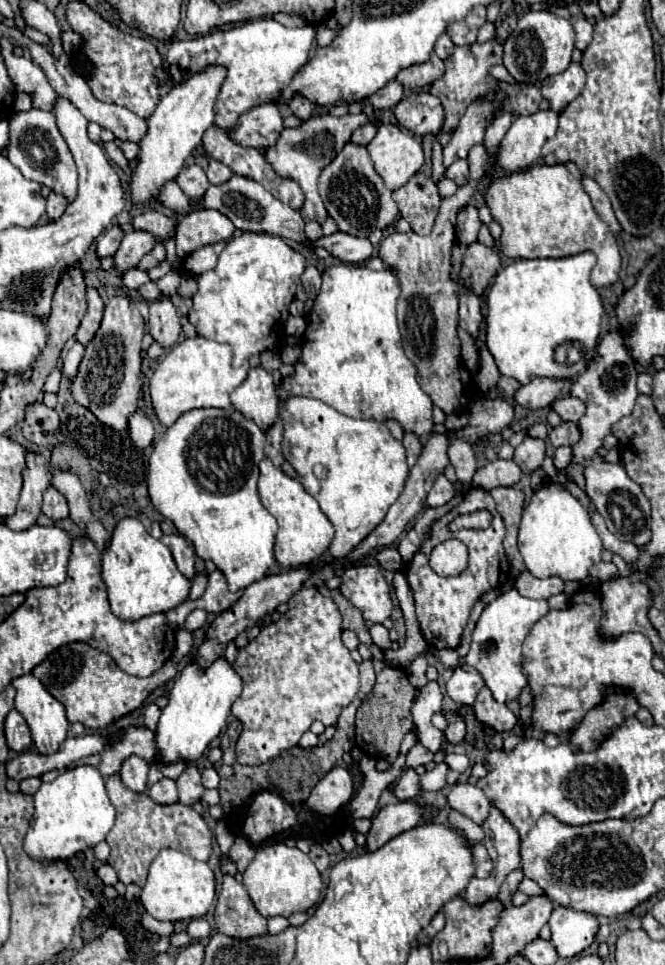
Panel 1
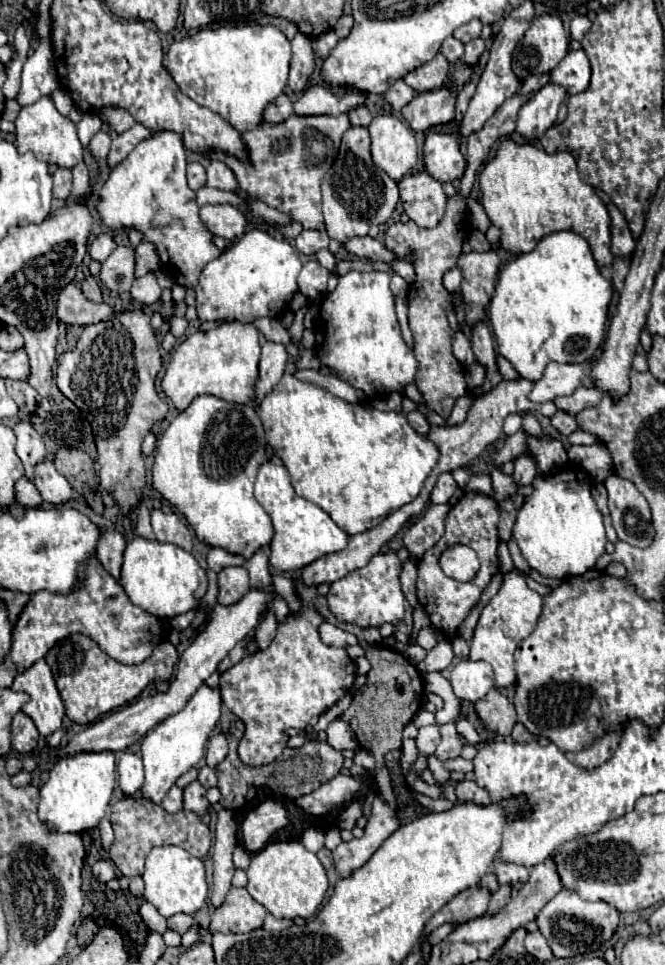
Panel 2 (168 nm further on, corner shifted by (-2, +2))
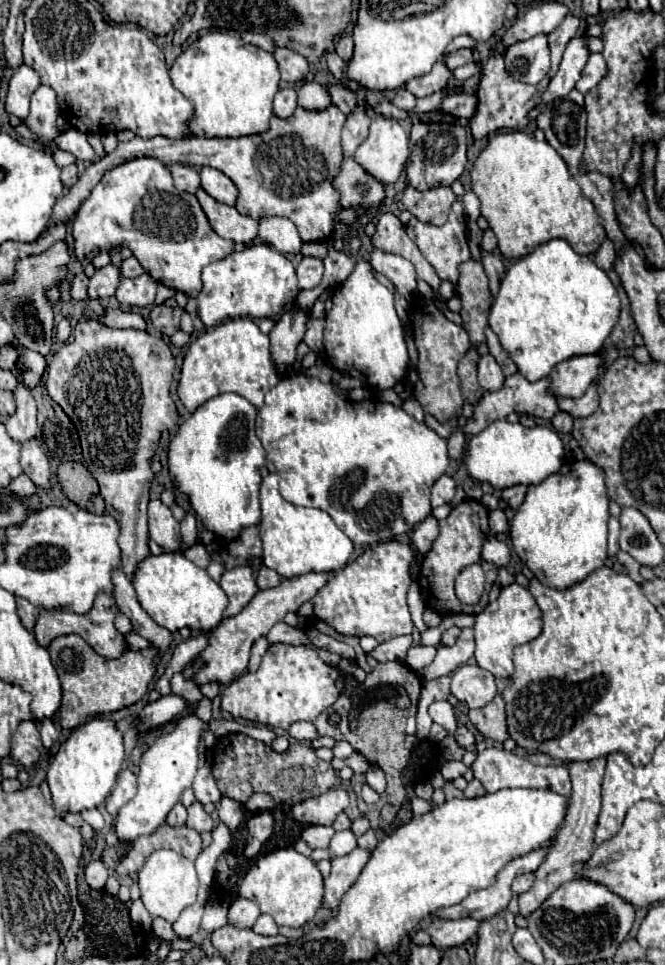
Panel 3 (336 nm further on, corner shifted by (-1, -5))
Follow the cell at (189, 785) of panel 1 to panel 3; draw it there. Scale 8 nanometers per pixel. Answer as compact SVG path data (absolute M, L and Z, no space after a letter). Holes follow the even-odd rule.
M195 800L195 802L187 808L187 812L189 812L189 818L187 818L187 826L189 826L189 828L195 828L197 832L213 830L213 820L211 820L211 816L205 812L205 808L203 808L201 802Z

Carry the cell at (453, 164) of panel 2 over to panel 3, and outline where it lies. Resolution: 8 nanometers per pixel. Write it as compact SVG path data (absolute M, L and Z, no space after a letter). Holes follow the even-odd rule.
M415 122L411 128L411 156L407 160L405 172L407 182L413 188L431 190L439 186L451 186L465 170L467 164L467 132L453 124L423 124Z

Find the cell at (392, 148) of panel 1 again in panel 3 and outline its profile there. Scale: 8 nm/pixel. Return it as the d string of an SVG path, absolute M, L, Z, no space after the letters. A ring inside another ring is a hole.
M377 116L367 140L357 148L355 160L383 184L393 184L409 158L409 134L393 118Z

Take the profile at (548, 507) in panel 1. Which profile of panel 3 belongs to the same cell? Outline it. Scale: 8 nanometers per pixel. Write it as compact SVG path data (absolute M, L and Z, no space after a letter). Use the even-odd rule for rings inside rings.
M589 460L563 464L561 472L547 476L543 482L529 486L525 502L519 506L511 520L511 544L517 556L527 564L535 578L551 588L569 588L581 582L589 572L601 568L607 560L607 520L609 520L609 496L605 488L605 476Z

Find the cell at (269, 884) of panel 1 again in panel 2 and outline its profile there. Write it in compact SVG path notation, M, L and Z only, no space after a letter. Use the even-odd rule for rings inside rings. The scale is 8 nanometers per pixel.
M272 841L256 855L252 855L248 873L248 893L254 901L266 907L276 919L312 917L324 901L328 889L328 877L318 857L298 841Z

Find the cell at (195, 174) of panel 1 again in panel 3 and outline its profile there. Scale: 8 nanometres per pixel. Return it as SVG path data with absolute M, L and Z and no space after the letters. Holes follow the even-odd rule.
M173 164L171 172L173 172L173 180L175 180L177 190L189 192L189 194L195 194L199 190L201 178L199 178L197 168L185 166L185 164Z

